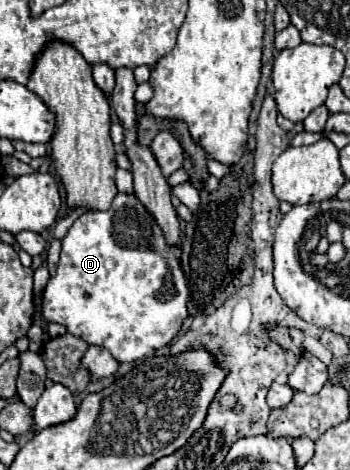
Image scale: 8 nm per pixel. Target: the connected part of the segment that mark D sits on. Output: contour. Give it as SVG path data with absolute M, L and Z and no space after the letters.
M117 192L117 196L113 198L109 210L89 210L87 214L79 216L73 226L69 228L69 232L65 234L65 238L61 240L61 260L57 266L57 274L49 280L45 292L43 292L43 318L47 322L57 322L67 326L67 330L79 338L83 338L87 344L97 344L103 346L107 350L111 350L111 354L119 360L119 362L137 362L137 360L145 360L155 356L155 352L163 346L167 346L181 330L185 318L187 318L187 302L189 302L191 290L189 290L189 282L185 278L185 272L181 268L181 248L173 246L167 242L163 230L159 228L159 224L155 222L155 218L149 214L149 210L141 204L141 200L135 194L127 194L127 192Z

